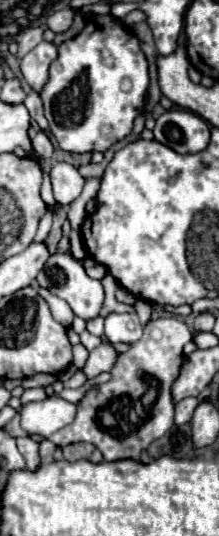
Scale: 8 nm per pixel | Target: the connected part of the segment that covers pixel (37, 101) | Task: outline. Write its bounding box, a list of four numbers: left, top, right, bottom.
[24,91,48,129]

